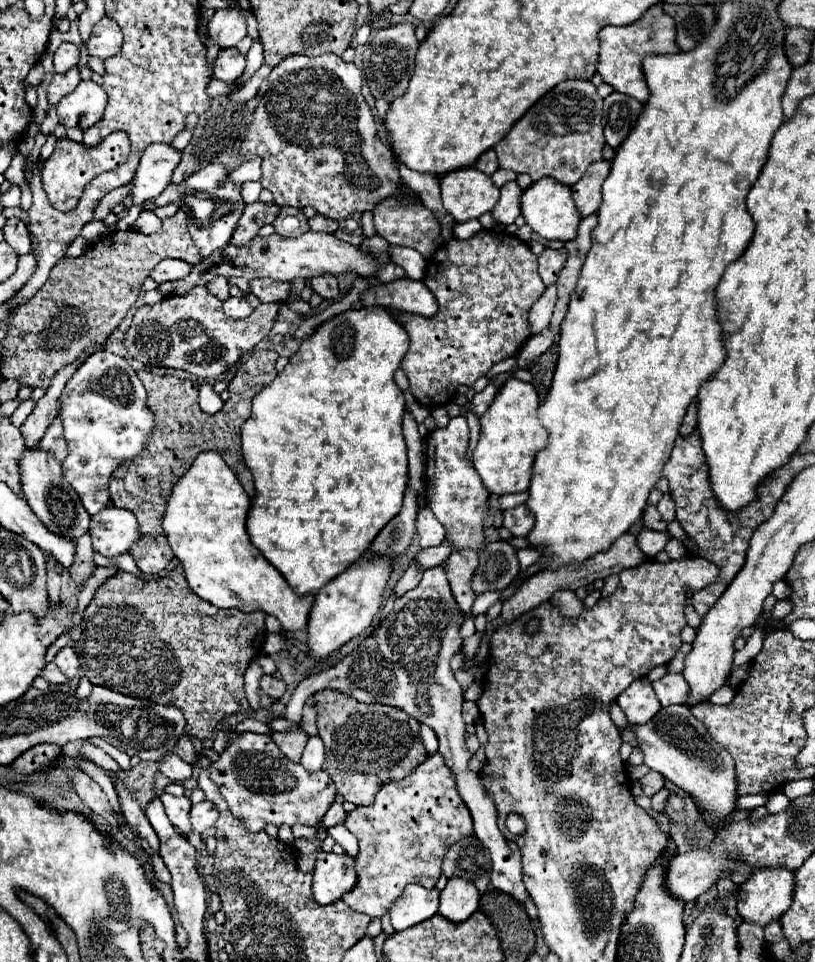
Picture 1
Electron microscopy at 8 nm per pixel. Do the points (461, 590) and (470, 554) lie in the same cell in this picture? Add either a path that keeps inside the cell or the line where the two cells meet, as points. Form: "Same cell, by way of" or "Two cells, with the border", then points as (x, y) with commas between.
Same cell, by way of (468, 568)

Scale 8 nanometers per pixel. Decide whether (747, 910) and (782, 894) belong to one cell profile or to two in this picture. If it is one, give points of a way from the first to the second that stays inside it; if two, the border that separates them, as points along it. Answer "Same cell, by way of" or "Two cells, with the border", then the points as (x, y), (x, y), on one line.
Same cell, by way of (773, 898)

